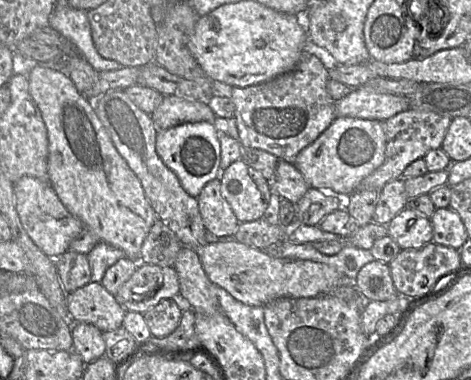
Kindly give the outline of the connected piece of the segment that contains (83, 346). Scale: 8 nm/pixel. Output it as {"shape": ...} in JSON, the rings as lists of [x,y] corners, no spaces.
{"shape":[[[73,323],[73,351],[78,354],[85,364],[89,364],[105,356],[106,344],[101,332],[89,323]]]}

